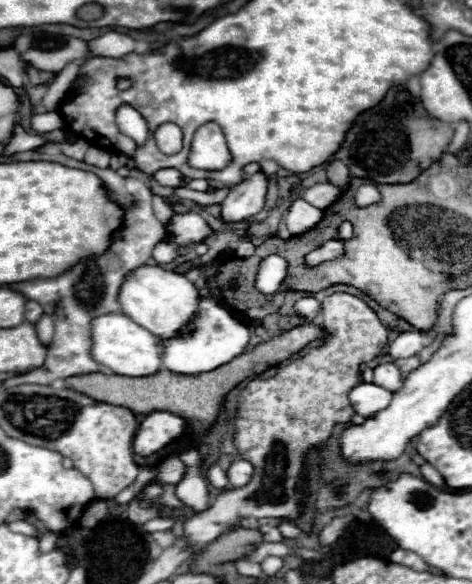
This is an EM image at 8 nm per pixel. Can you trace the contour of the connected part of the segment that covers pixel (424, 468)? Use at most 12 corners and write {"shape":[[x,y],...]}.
{"shape":[[428,462],[420,466],[422,478],[436,488],[444,486],[444,478]]}

